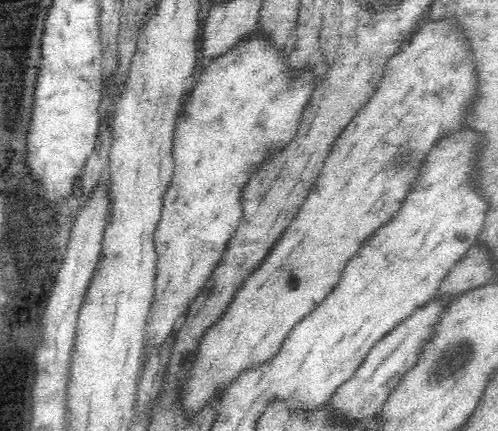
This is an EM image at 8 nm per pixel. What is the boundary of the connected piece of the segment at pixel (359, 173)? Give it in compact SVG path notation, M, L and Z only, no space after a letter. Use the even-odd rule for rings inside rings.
M450 20L420 23L412 33L411 41L402 44L401 49L386 60L376 92L364 104L364 108L356 112L354 120L348 122L340 138L336 139L315 185L292 219L292 224L272 247L264 263L247 276L230 308L202 337L194 366L181 390L183 406L187 410L198 410L204 406L212 398L214 390L224 390L242 370L270 360L296 324L334 290L346 262L358 252L358 246L364 244L401 207L410 191L410 184L416 180L420 166L432 148L432 142L436 142L448 130L462 128L462 122L458 120L464 118L464 106L468 104L468 98L474 96L474 84L476 78L470 52L464 46L460 30L452 26ZM404 150L412 152L410 166L404 166L398 172L392 162L394 156Z

